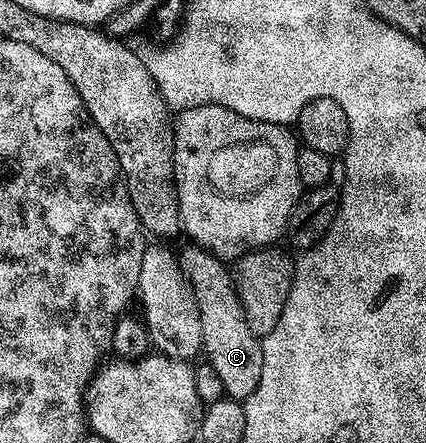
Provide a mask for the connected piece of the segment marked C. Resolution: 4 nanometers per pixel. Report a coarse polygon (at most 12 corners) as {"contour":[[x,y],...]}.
{"contour":[[202,246],[178,251],[197,300],[206,365],[244,403],[263,343],[232,271]]}

